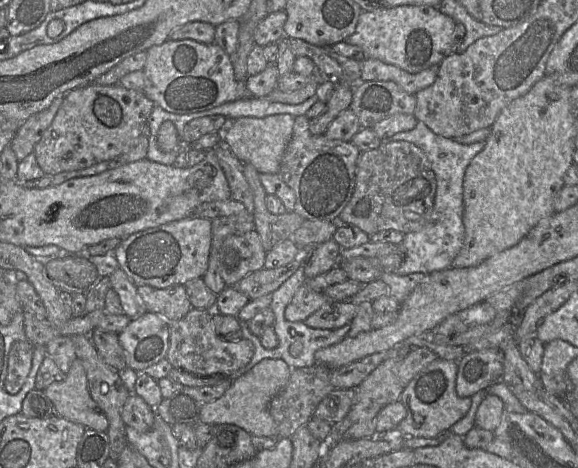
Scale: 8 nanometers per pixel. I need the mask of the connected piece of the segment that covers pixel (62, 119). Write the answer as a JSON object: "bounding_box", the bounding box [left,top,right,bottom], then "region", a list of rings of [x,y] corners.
{"bounding_box":[33,84,155,176],"region":[[[89,84],[68,92],[57,111],[51,125],[35,145],[33,154],[46,176],[77,171],[104,161],[110,161],[122,154],[142,134],[142,127],[155,106],[144,92],[126,89],[120,84]]]}

